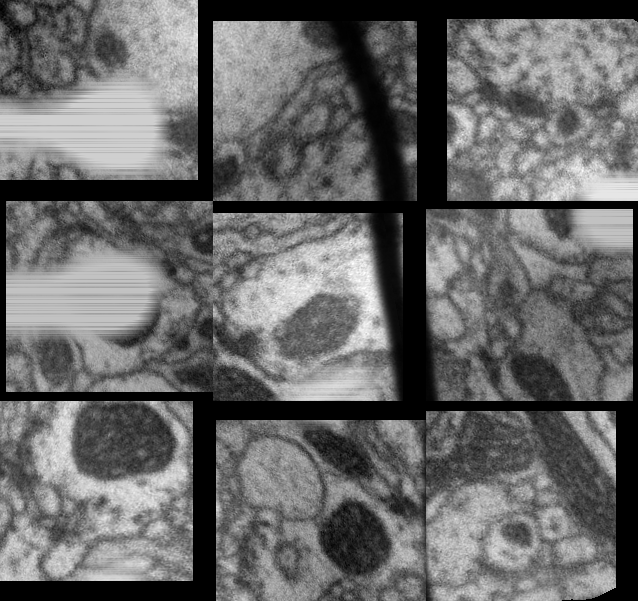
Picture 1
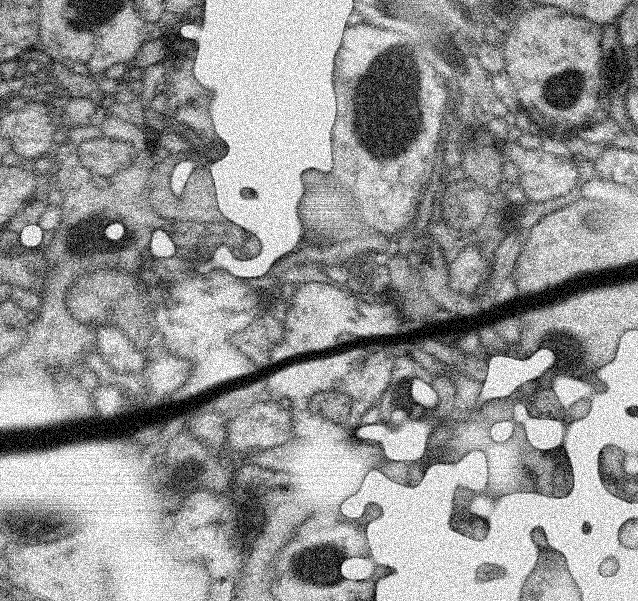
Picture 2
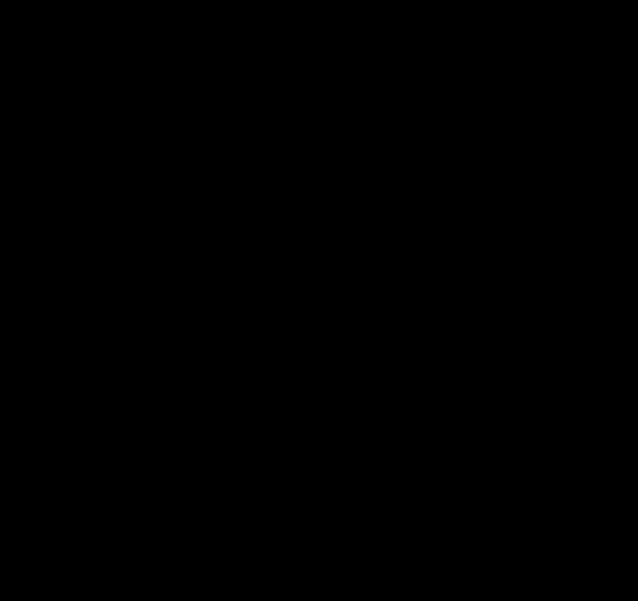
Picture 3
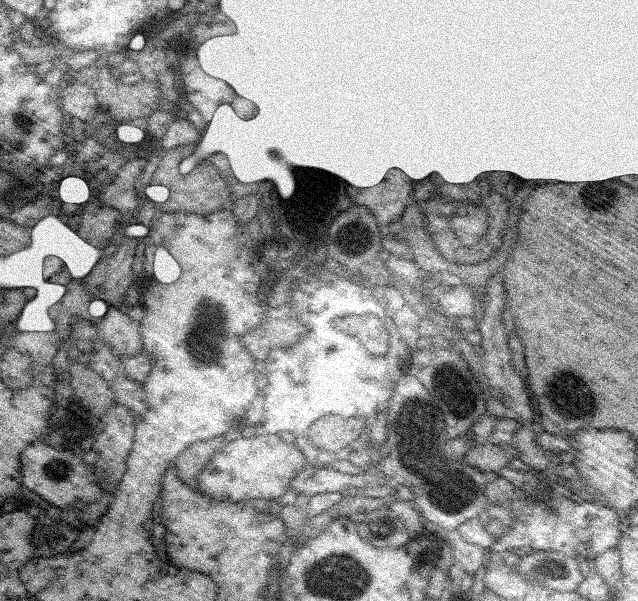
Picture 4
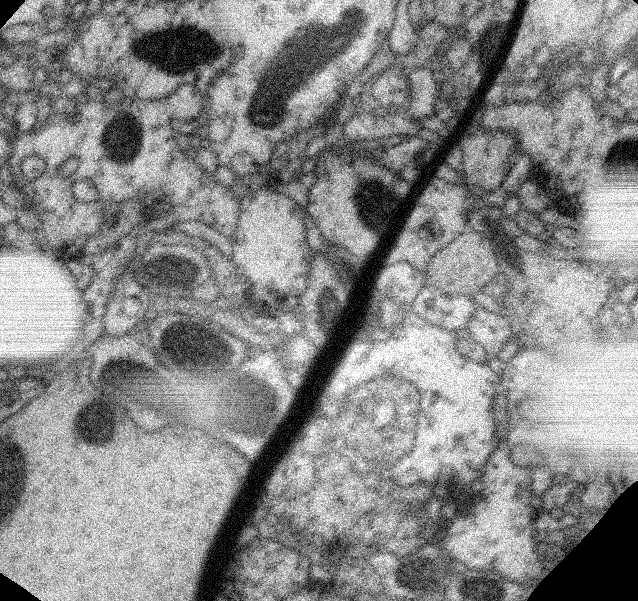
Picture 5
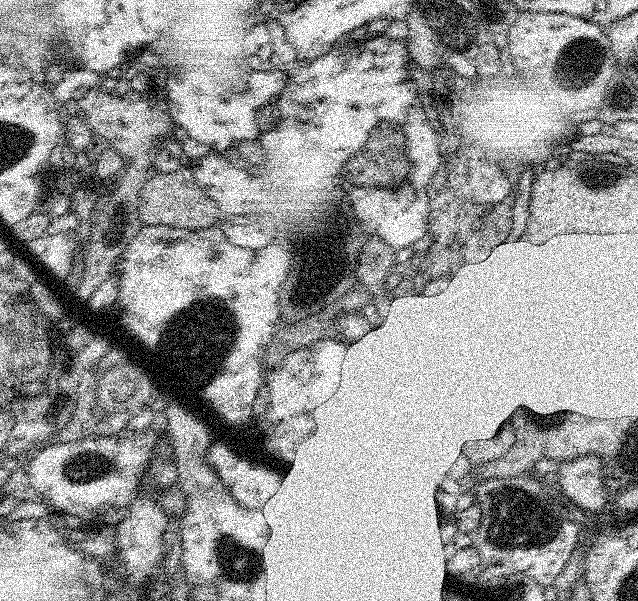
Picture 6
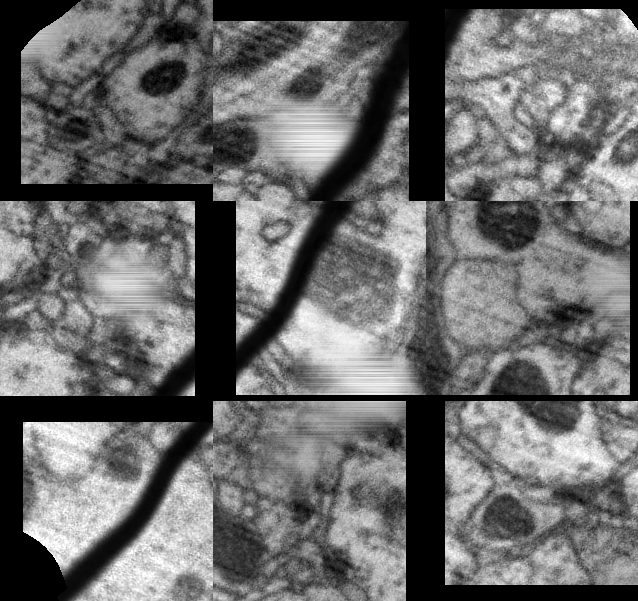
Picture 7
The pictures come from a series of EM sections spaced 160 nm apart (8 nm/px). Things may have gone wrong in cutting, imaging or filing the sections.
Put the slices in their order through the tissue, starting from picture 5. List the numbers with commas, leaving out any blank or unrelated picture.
5, 6, 4, 2, 1, 7

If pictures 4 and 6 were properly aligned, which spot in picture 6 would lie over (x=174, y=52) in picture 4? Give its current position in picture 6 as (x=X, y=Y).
(x=156, y=79)

